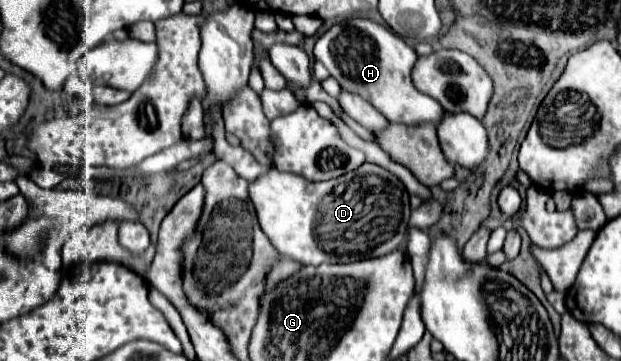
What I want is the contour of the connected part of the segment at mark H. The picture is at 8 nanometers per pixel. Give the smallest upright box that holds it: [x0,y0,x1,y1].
[315,19,443,125]

